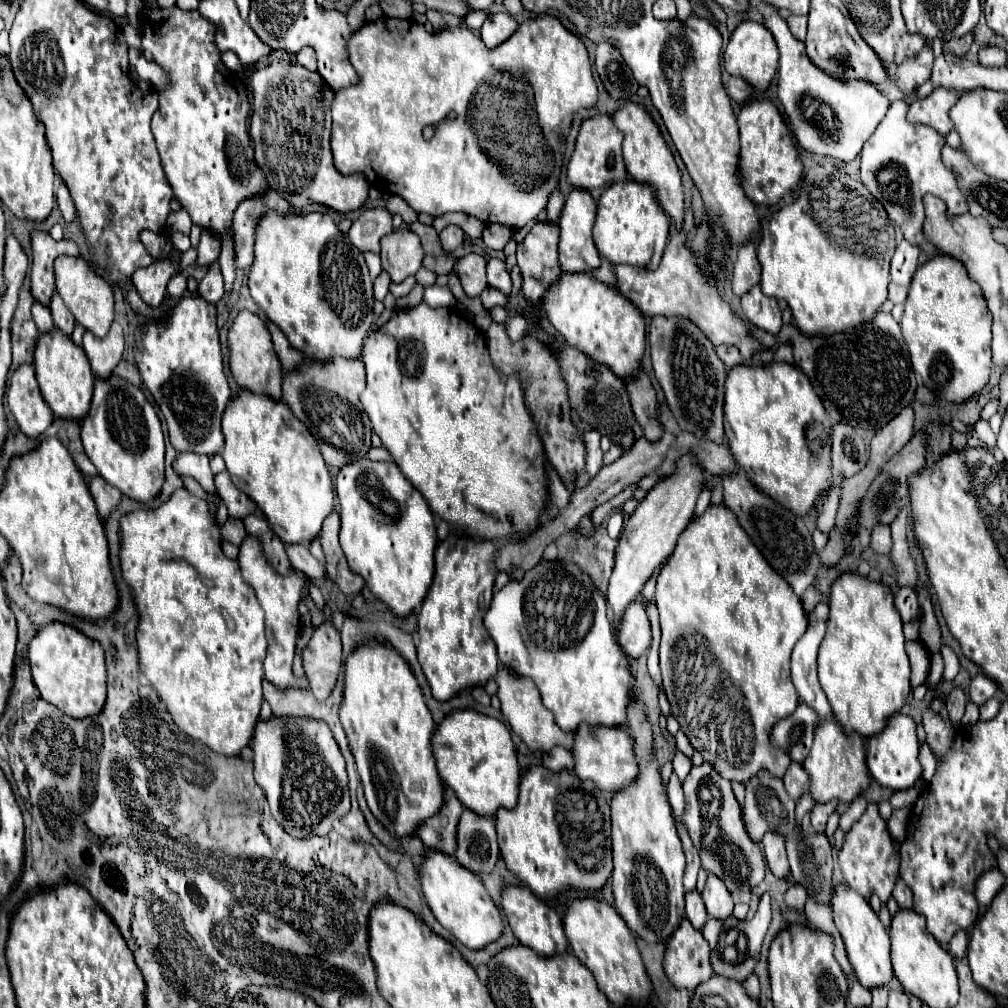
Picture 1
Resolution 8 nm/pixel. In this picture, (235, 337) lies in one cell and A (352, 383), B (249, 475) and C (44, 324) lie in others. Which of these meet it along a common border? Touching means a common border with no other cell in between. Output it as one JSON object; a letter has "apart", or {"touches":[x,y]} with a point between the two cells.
{"A":{"touches":[281,386]},"B":{"touches":[261,394]},"C":"apart"}

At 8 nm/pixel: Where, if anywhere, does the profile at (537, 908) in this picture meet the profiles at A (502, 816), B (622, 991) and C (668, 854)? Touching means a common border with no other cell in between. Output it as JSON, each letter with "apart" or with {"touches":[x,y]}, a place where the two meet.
{"A":{"touches":[534,892]},"B":{"touches":[564,934]},"C":"apart"}

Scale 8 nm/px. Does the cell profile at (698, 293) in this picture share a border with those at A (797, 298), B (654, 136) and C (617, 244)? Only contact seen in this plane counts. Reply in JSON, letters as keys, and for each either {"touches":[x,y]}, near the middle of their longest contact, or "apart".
{"A":"apart","B":{"touches":[681,223]},"C":{"touches":[647,268]}}

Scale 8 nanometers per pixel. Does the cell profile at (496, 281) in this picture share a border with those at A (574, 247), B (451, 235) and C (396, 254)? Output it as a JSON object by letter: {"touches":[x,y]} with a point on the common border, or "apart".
{"A":"apart","B":"apart","C":"apart"}

